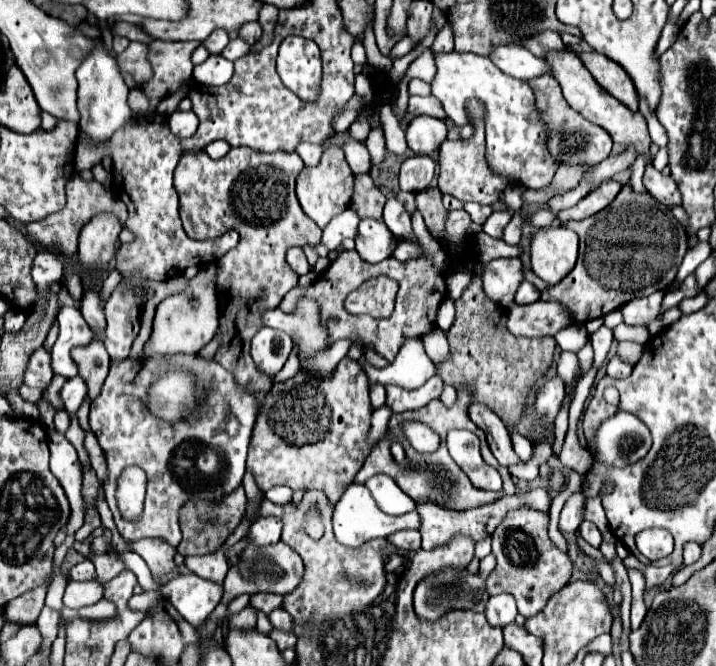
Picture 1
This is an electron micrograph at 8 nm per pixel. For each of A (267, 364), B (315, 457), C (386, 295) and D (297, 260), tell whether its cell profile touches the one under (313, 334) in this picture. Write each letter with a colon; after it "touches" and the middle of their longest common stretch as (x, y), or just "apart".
A: touches (281, 330)
B: touches (316, 376)
C: apart
D: apart

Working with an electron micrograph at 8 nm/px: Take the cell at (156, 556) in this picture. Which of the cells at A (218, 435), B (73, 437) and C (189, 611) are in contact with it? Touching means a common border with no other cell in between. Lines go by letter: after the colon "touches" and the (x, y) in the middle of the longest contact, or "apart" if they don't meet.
A: touches (153, 538)
B: apart
C: touches (167, 578)

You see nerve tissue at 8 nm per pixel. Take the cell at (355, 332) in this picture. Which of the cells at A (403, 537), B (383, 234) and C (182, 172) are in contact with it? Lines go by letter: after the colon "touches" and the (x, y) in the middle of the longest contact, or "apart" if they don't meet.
A: apart
B: touches (369, 262)
C: touches (286, 293)

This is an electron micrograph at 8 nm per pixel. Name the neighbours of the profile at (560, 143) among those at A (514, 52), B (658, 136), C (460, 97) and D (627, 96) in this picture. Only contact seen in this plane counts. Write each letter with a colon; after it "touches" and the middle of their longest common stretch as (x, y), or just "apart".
A: touches (539, 76)
B: apart
C: touches (544, 122)
D: apart

